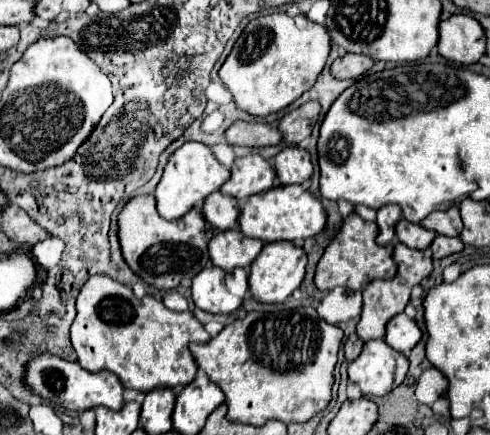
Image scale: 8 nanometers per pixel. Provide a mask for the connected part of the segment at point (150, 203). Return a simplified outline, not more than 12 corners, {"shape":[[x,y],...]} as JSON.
{"shape":[[155,195],[127,201],[119,241],[149,285],[175,289],[209,267],[199,209],[161,219]]}

